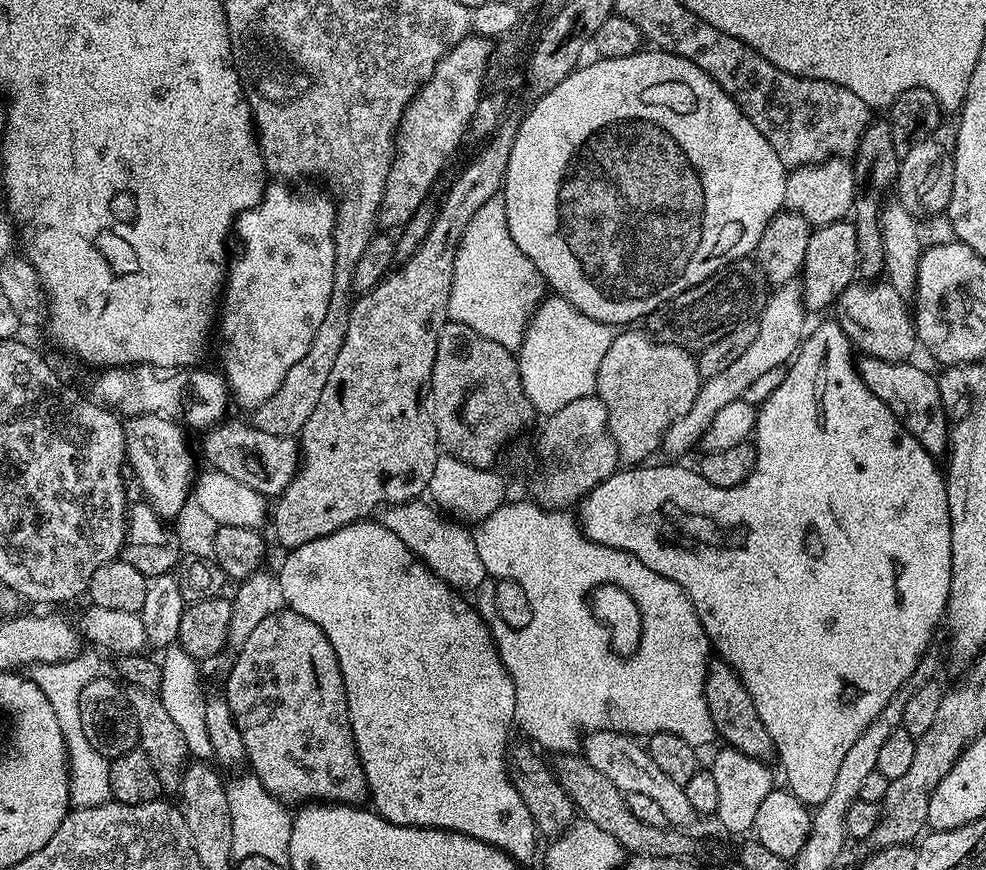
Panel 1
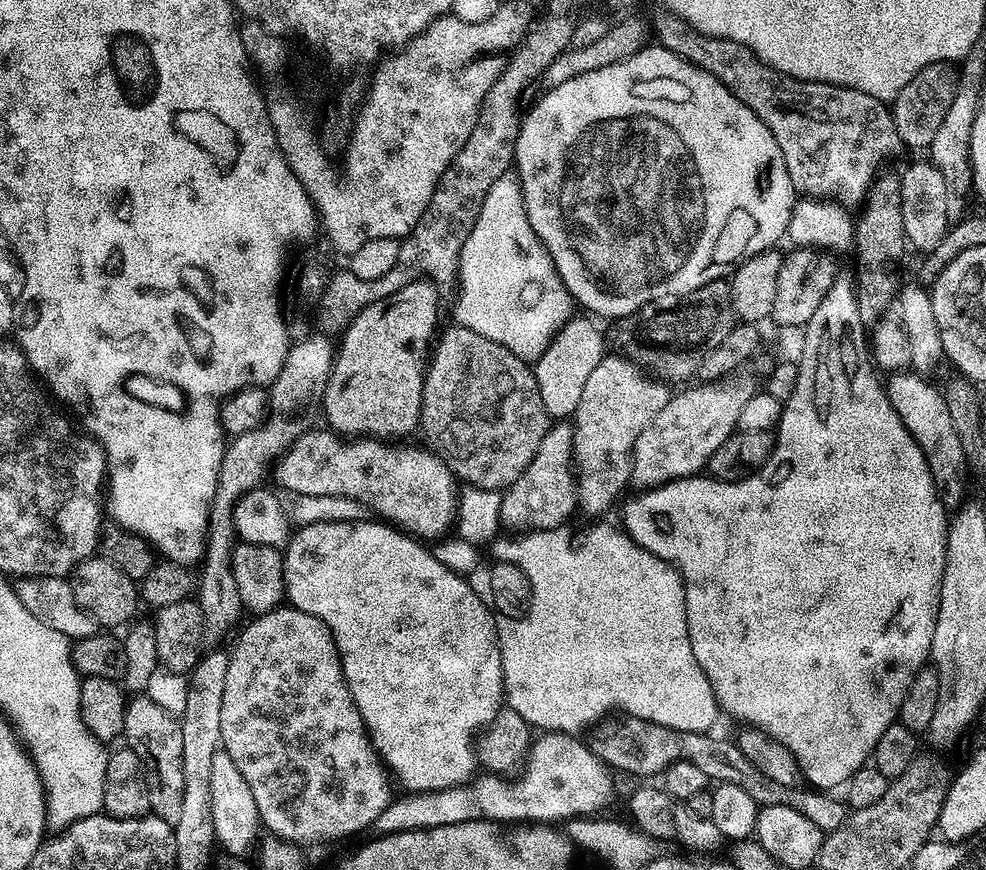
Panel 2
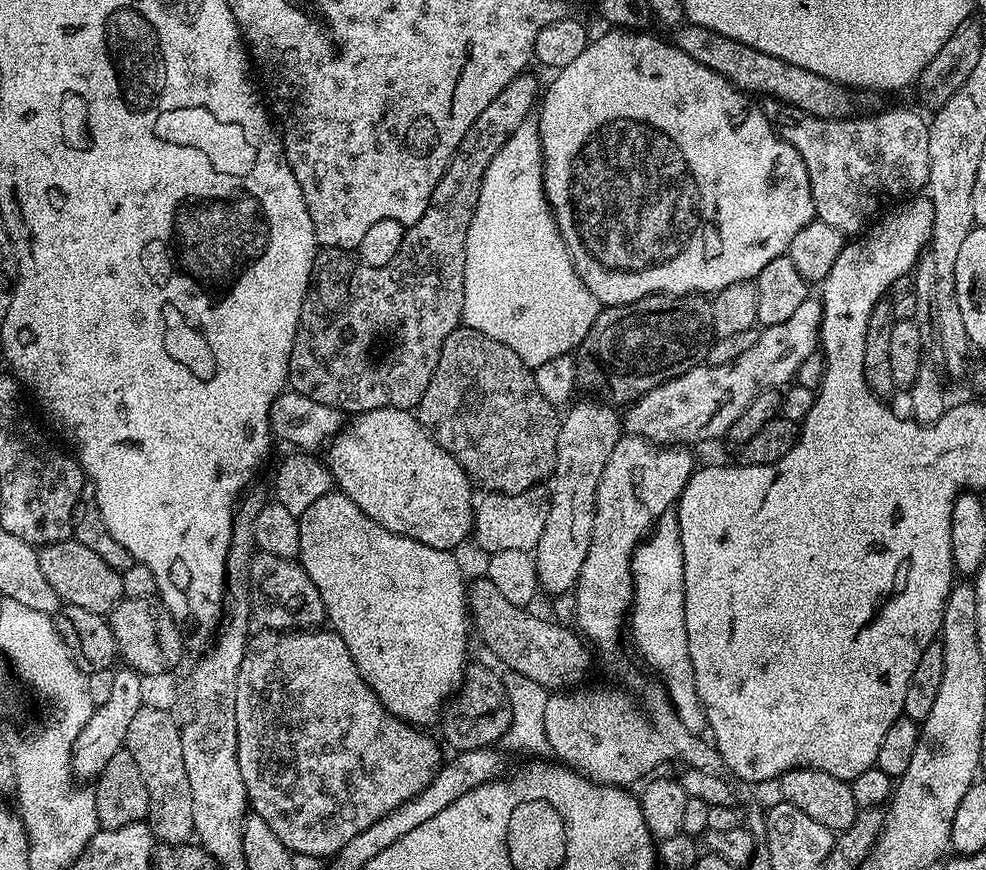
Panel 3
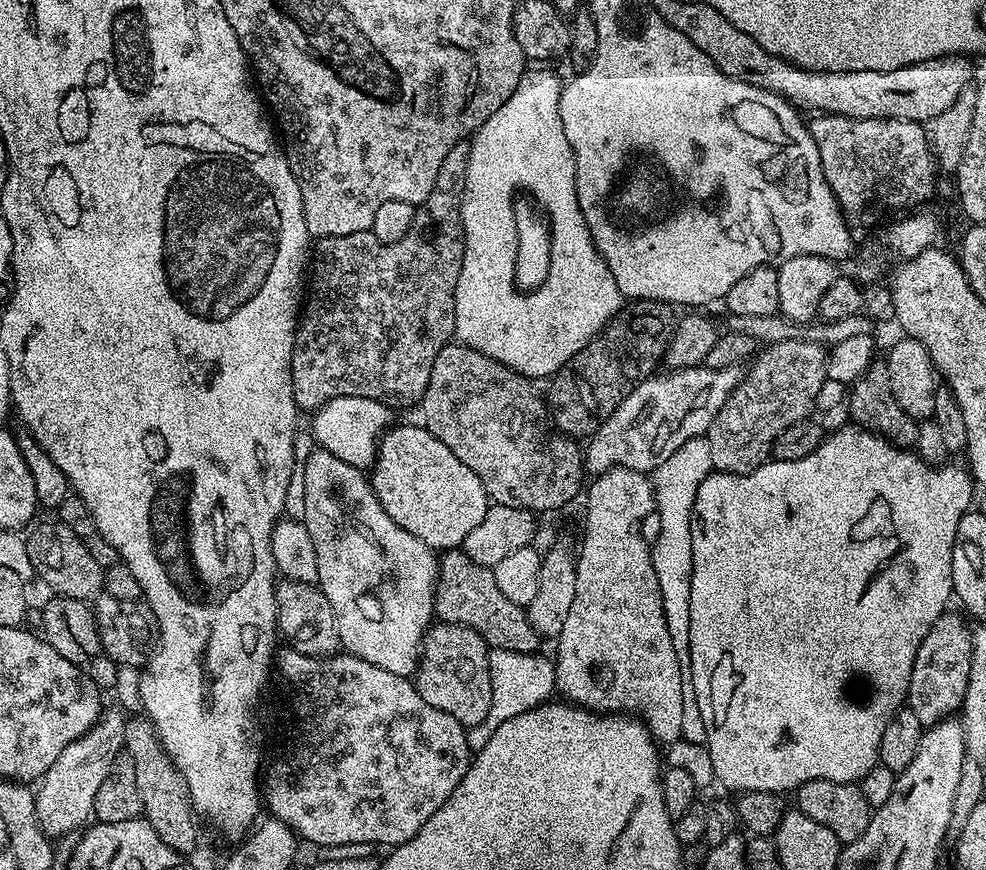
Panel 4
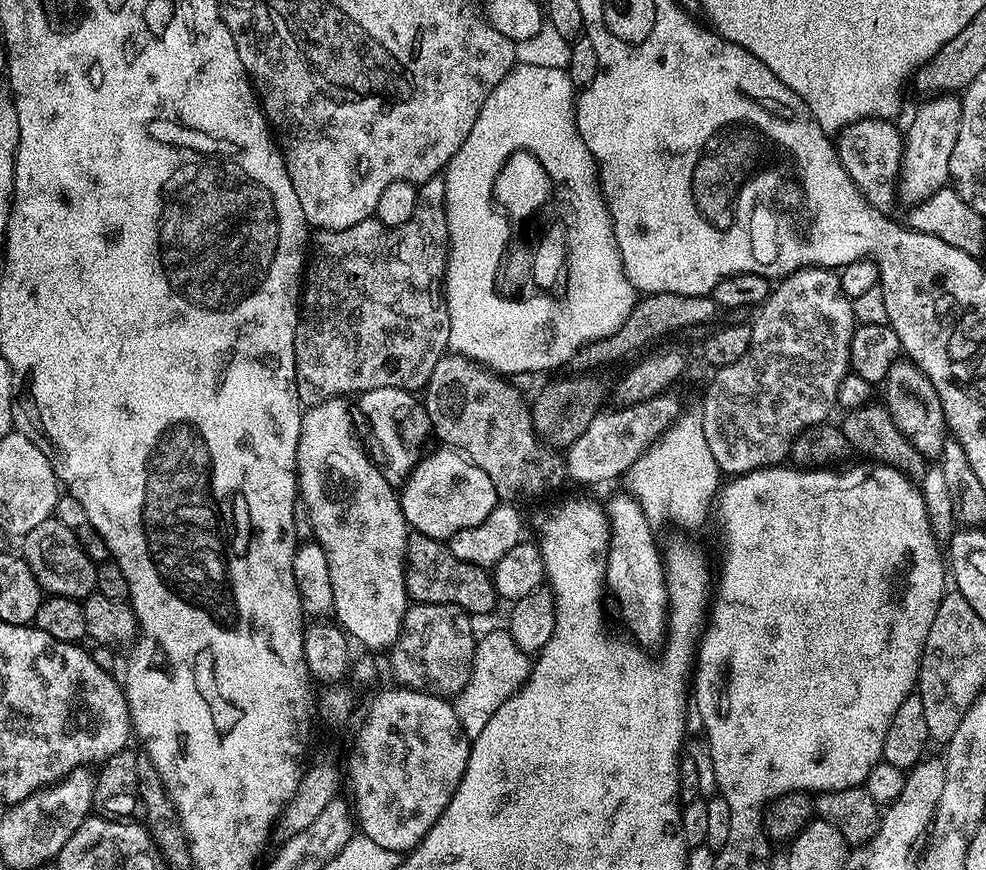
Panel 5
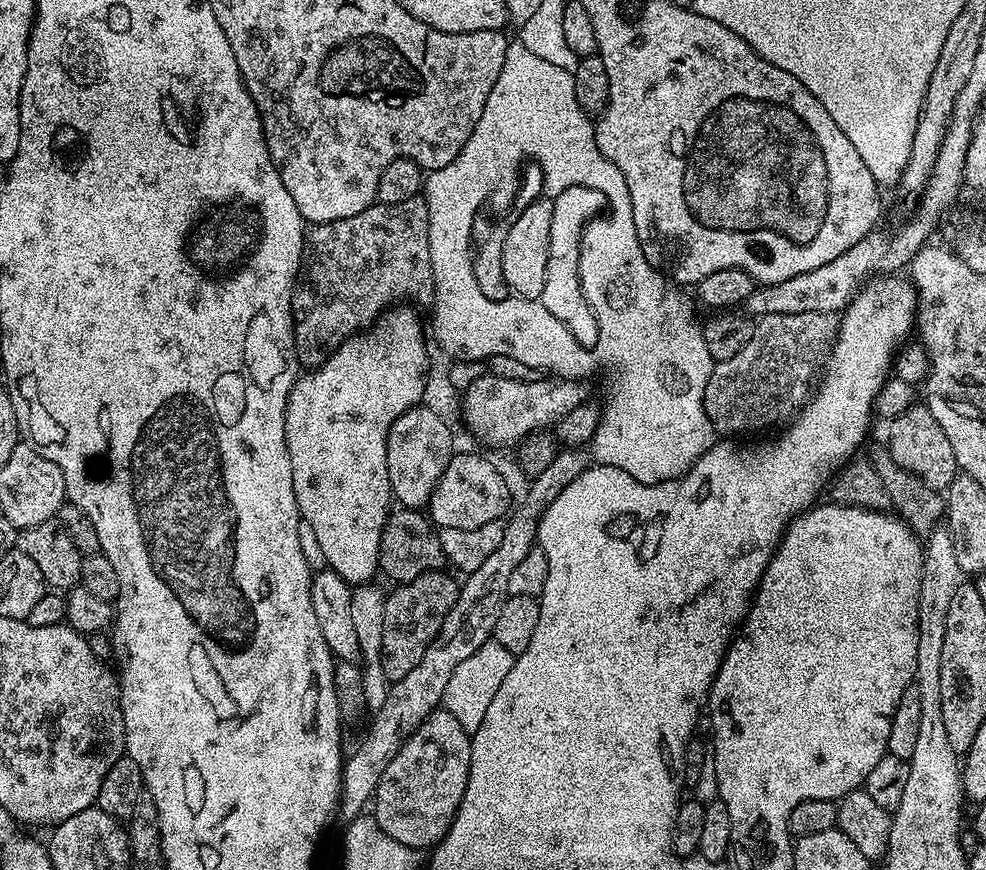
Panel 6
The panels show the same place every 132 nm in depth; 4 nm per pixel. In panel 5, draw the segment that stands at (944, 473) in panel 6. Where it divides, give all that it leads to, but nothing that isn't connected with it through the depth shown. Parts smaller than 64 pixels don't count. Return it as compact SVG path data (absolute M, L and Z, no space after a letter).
M899 362L889 370L887 379L882 384L884 389L883 403L886 405L890 418L894 418L894 426L906 434L910 446L918 450L918 454L925 458L939 457L943 450L944 441L949 439L948 423L942 410L942 402L938 398L938 390L922 374L917 364Z

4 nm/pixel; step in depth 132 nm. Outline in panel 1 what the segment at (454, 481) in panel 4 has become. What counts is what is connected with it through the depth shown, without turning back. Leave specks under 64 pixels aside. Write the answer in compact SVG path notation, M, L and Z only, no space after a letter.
M231 420L221 422L203 433L207 467L228 474L230 478L250 486L250 490L258 490L258 494L269 498L280 497L301 466L299 443L291 436L266 434L266 430L258 430L251 422L239 424Z

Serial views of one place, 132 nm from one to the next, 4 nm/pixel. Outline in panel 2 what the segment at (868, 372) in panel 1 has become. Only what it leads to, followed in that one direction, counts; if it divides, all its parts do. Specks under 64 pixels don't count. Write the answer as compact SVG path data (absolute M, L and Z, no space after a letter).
M905 370L889 375L886 380L890 406L902 418L902 422L918 442L922 454L927 458L930 474L934 478L934 490L946 510L956 510L965 503L970 485L970 475L961 447L961 441L954 430L953 419L946 408L946 398L943 391L930 384L923 375L911 370Z

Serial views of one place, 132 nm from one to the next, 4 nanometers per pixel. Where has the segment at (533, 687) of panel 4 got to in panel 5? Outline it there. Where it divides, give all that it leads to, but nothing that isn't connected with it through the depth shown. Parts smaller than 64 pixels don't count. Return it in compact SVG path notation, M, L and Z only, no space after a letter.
M503 627L496 628L477 639L470 678L463 690L454 697L458 722L469 738L482 734L482 726L490 722L494 710L498 710L502 702L509 700L528 681L528 673L532 671L532 666L533 661L529 653L522 651Z

